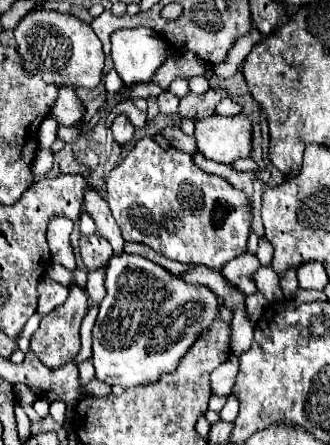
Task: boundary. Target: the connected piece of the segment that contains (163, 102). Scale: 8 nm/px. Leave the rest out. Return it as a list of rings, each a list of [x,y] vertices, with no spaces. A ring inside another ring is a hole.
[[[168,90],[158,96],[158,108],[160,108],[162,114],[168,114],[168,116],[178,114],[178,102],[180,100],[172,92],[168,92]]]

